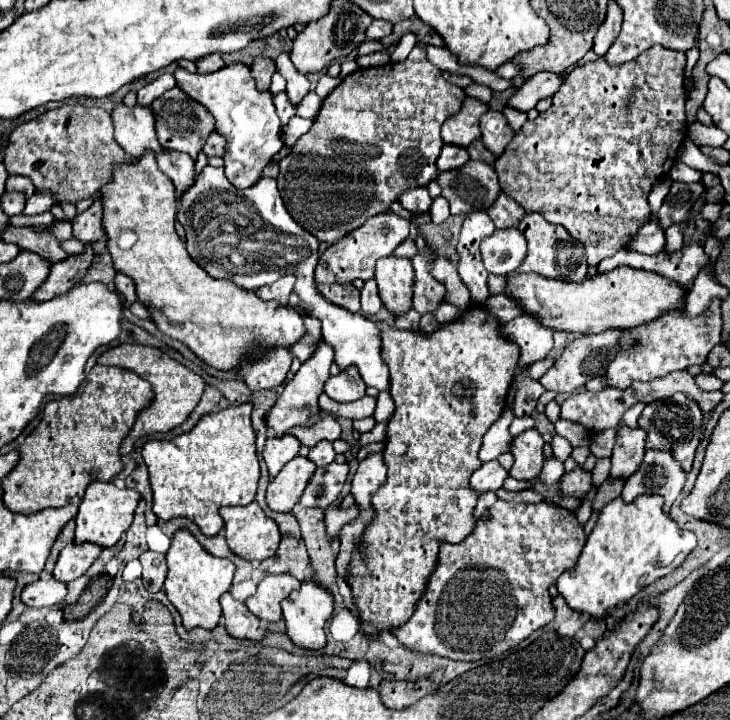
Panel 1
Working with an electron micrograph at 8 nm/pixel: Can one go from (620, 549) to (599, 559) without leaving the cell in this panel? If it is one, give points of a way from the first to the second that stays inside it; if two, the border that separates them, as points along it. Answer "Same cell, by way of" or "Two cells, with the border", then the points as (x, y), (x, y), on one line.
Same cell, by way of (611, 560)

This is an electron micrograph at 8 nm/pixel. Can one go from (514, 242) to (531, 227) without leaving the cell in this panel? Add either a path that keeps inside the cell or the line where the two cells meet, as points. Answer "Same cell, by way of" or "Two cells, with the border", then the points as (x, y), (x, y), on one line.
Two cells, with the border (517, 272), (518, 267), (520, 267), (520, 265), (522, 264), (522, 261), (524, 260), (524, 257), (526, 257), (527, 253), (526, 238), (518, 228)

